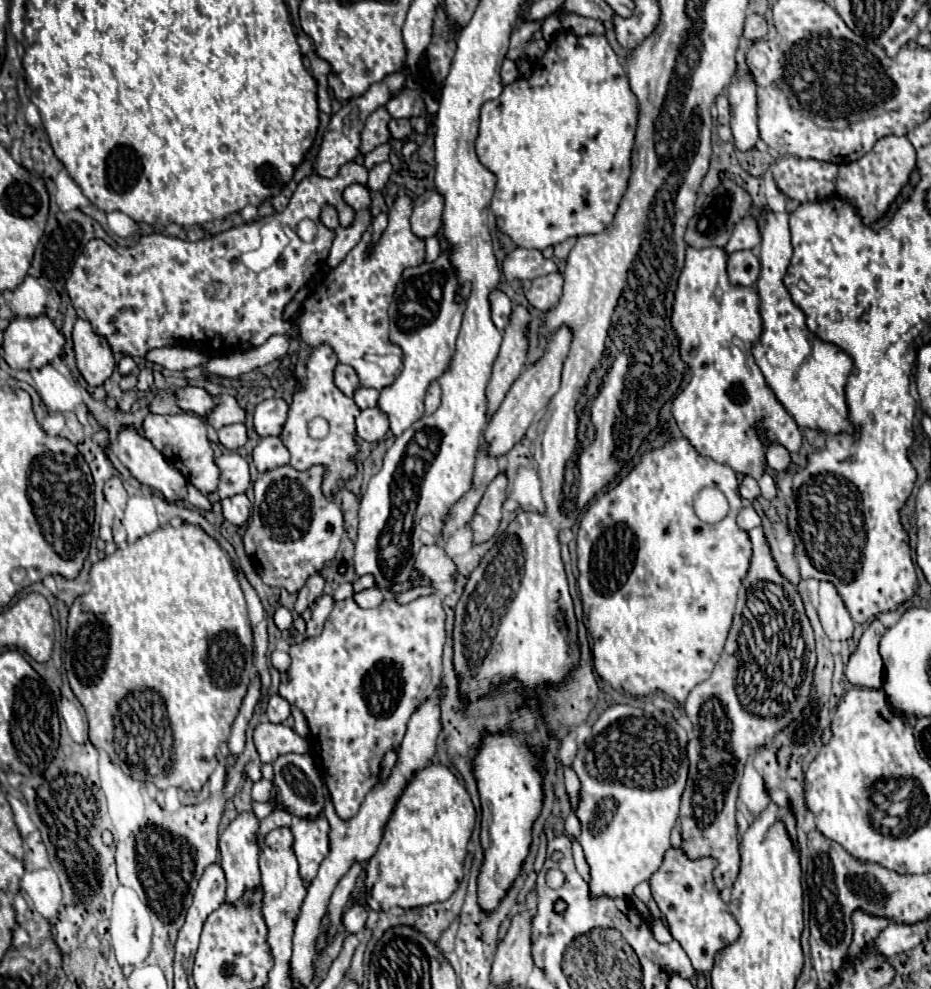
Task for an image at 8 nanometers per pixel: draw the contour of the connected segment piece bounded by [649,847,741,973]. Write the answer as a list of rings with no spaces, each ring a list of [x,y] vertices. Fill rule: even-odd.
[[[671,847],[667,849],[659,871],[649,879],[651,895],[667,919],[673,939],[681,943],[697,973],[709,973],[717,951],[731,945],[741,933],[735,917],[729,913],[727,903],[721,899],[713,883],[713,867],[717,867],[715,859],[689,859],[685,851]]]

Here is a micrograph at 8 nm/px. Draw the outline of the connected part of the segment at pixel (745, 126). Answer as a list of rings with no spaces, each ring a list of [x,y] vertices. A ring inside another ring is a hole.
[[[747,71],[737,75],[737,81],[729,85],[729,103],[731,103],[731,131],[733,141],[739,151],[749,151],[759,141],[757,131],[757,97],[755,85]]]

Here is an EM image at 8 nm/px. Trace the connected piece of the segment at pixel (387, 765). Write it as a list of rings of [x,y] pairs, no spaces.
[[[394,751],[387,752],[382,762],[380,781],[385,781],[385,779],[388,778],[389,773],[395,766],[396,762],[397,762],[397,753]]]

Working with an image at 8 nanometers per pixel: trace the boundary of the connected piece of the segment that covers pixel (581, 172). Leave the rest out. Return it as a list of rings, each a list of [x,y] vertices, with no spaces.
[[[561,31],[553,39],[551,47],[541,57],[539,67],[535,67],[535,71],[529,79],[519,79],[519,81],[507,85],[497,99],[487,101],[481,107],[481,127],[479,127],[479,137],[477,137],[475,147],[477,147],[477,155],[479,155],[481,163],[497,175],[497,187],[495,187],[495,195],[491,201],[491,209],[493,209],[493,215],[497,219],[497,227],[501,229],[501,233],[511,237],[517,243],[517,247],[539,249],[539,251],[545,247],[553,247],[553,245],[565,241],[567,237],[601,233],[613,221],[613,215],[619,207],[619,201],[621,201],[623,191],[629,181],[629,155],[633,149],[635,127],[637,127],[637,97],[633,95],[629,81],[625,79],[625,71],[617,59],[615,51],[611,49],[609,41],[603,35],[577,37],[573,33]]]

